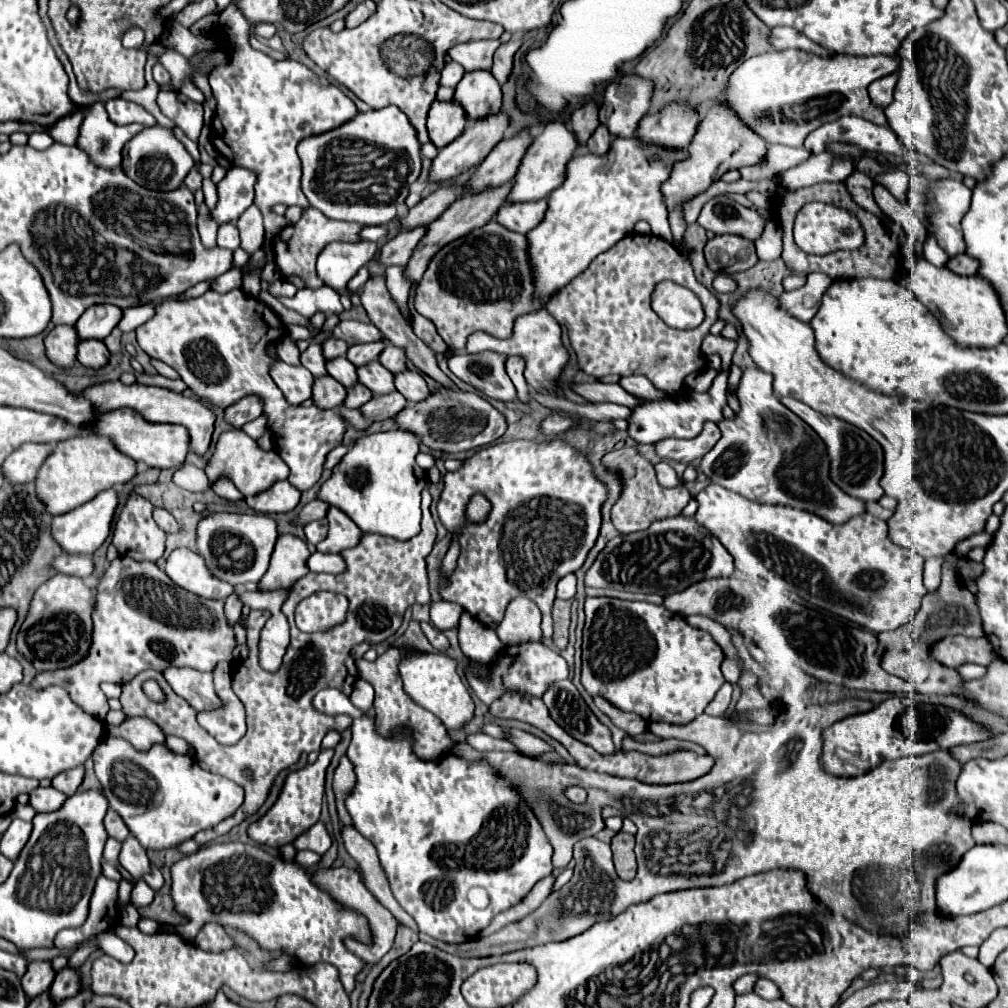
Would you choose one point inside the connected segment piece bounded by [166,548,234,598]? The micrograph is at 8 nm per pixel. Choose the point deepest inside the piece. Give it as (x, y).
(186, 568)

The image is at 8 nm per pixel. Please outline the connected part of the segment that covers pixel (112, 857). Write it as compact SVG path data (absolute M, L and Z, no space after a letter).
M108 838L108 842L106 842L106 846L104 846L104 858L108 860L108 862L118 862L118 854L120 854L120 848L122 848L122 842L118 842L118 840L114 840L114 838Z

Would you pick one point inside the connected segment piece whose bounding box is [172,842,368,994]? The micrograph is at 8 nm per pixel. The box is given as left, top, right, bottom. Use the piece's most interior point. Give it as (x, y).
(276, 903)

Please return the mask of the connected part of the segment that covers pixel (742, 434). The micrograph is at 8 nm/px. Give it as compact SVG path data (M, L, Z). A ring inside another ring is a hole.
M742 368L742 380L736 390L740 400L740 412L734 420L722 420L718 424L722 438L714 444L714 448L702 458L700 472L704 472L714 484L720 484L728 490L734 490L750 500L768 502L768 504L786 504L794 508L802 508L814 512L830 522L846 522L852 516L862 514L864 502L842 492L828 476L830 458L826 454L826 446L822 438L802 420L790 412L772 392L772 374L760 368Z

